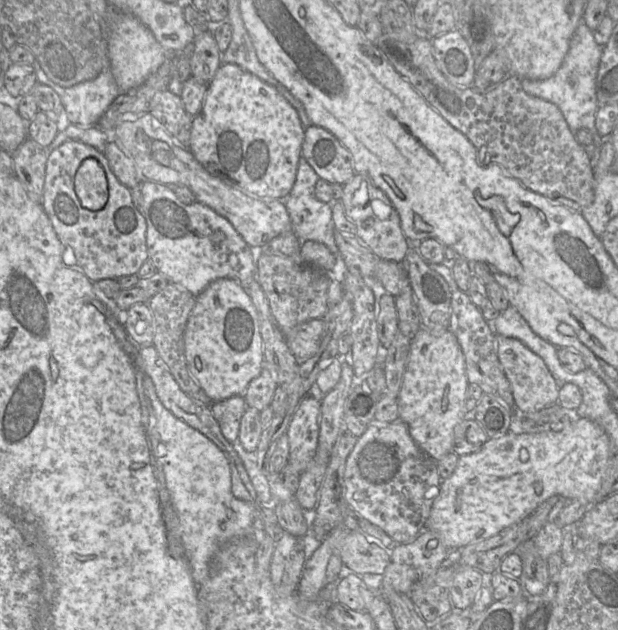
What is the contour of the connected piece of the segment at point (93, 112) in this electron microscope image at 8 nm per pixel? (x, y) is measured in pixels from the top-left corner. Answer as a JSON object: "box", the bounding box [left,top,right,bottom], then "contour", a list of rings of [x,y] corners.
{"box":[32,59,121,125],"contour":[[[36,59],[32,66],[38,83],[51,87],[59,95],[66,117],[73,125],[97,125],[108,107],[121,94],[111,72],[110,62],[95,79],[71,87],[62,87],[52,82]]]}

